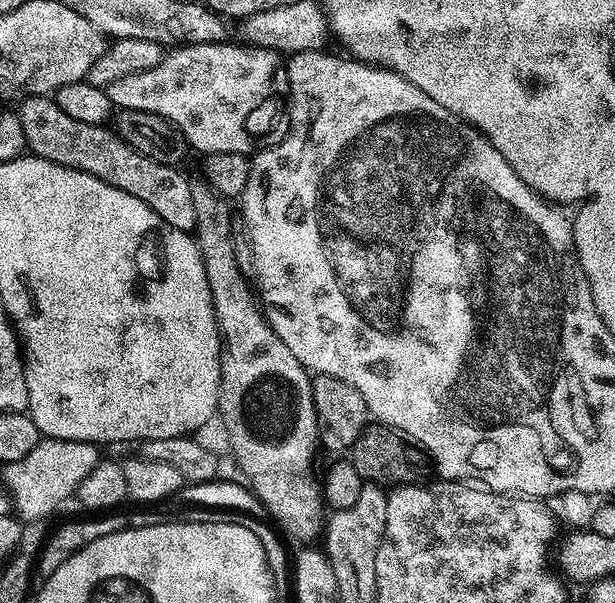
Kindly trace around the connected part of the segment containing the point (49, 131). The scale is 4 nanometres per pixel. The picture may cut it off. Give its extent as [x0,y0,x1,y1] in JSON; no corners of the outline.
[21,96,195,233]

